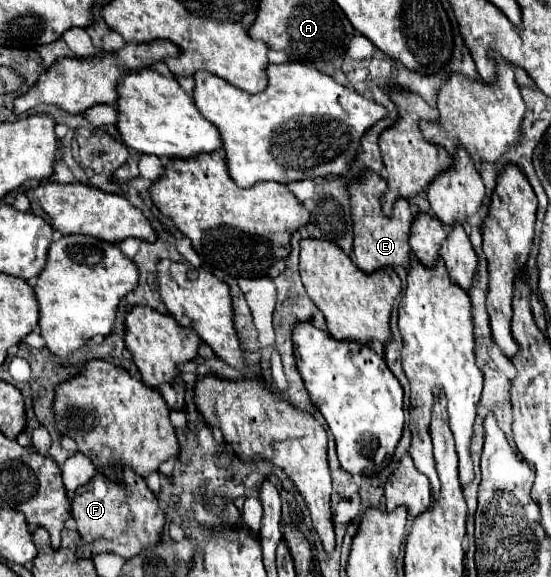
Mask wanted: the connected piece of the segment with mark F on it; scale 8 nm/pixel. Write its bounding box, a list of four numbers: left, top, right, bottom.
[71,469,165,559]

